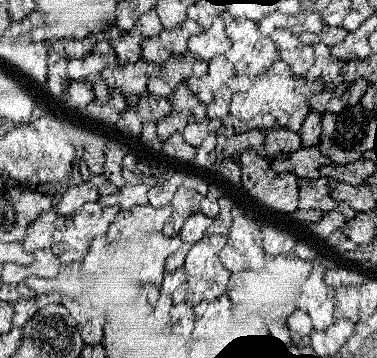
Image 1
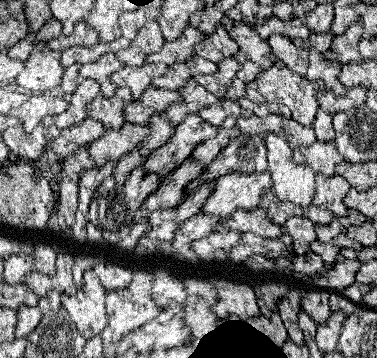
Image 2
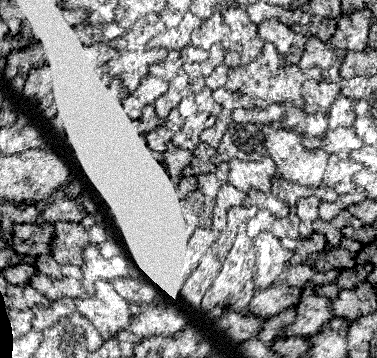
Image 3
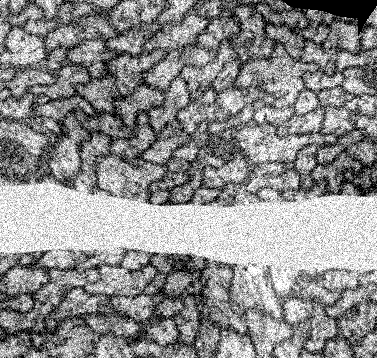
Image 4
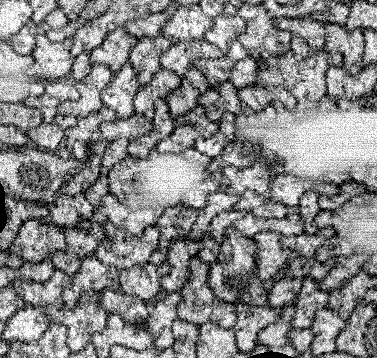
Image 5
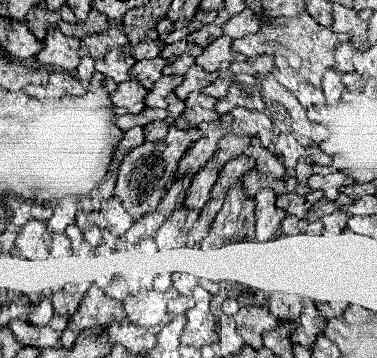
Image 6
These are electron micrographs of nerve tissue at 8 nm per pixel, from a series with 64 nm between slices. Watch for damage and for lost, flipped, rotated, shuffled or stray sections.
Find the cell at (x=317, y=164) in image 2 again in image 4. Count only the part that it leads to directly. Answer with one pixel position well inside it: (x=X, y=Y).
(x=336, y=97)

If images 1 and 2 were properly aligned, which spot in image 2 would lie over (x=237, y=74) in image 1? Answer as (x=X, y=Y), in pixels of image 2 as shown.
(x=245, y=71)

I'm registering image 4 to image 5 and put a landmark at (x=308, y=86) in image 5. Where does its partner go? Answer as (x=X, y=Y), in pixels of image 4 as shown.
(x=289, y=83)

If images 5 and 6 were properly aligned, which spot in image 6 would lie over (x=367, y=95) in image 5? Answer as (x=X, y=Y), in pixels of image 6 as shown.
(x=374, y=70)

